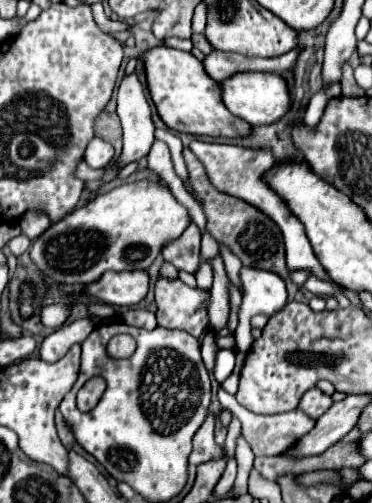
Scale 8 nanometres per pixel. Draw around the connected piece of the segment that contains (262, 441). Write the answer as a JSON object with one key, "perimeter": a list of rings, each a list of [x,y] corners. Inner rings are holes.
{"perimeter":[[[224,389],[218,391],[218,399],[222,403],[224,409],[230,409],[232,415],[236,415],[242,423],[242,433],[246,437],[246,441],[252,445],[252,451],[254,455],[266,455],[266,457],[276,457],[276,455],[282,455],[282,453],[288,453],[296,441],[300,441],[300,437],[304,437],[308,431],[314,429],[316,425],[316,419],[308,417],[304,411],[300,409],[294,409],[294,411],[288,411],[288,413],[280,413],[280,415],[254,415],[250,413],[248,409],[240,407],[238,401],[226,393]]]}

